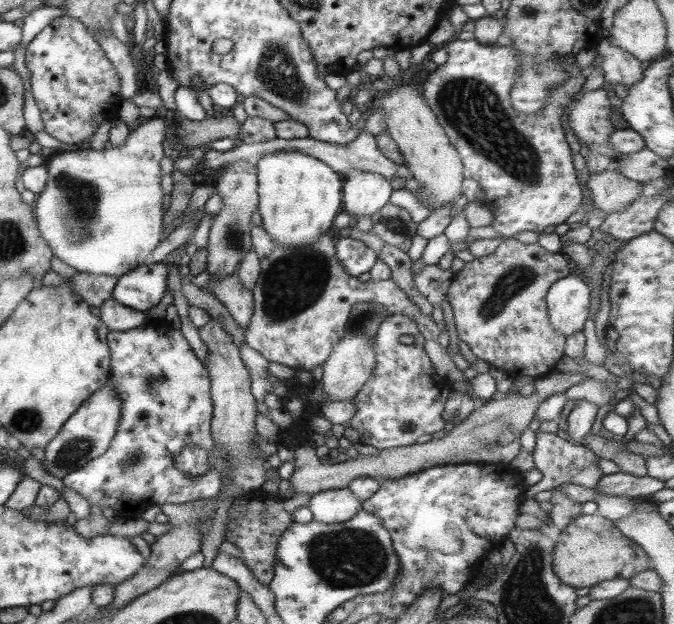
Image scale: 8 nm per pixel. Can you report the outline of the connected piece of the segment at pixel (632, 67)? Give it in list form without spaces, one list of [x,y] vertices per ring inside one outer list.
[[[598,37],[594,49],[596,56],[601,56],[600,67],[605,82],[623,84],[629,88],[643,77],[645,63],[615,44],[612,45],[606,38]]]

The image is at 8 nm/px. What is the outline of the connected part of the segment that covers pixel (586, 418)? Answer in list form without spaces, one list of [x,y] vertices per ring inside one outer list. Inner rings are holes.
[[[573,400],[573,407],[566,416],[567,436],[571,444],[580,444],[581,438],[598,423],[599,409],[585,400]]]

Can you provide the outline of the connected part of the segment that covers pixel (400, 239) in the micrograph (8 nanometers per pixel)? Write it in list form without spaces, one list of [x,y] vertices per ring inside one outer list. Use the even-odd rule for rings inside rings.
[[[387,202],[370,218],[371,234],[379,237],[385,245],[407,253],[413,238],[417,235],[416,224],[411,222],[407,211]]]

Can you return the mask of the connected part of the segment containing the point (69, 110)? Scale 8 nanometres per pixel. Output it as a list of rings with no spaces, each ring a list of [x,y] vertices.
[[[63,16],[53,18],[41,32],[37,32],[24,49],[25,67],[29,70],[30,93],[38,106],[43,131],[63,144],[84,144],[96,132],[103,120],[117,118],[122,99],[119,94],[121,82],[115,68],[105,58],[103,49],[79,20]]]

